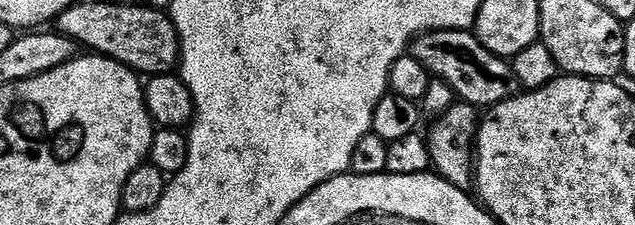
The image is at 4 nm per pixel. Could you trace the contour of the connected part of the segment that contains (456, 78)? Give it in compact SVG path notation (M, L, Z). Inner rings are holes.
M432 30L418 34L409 43L408 54L433 77L445 81L461 101L477 108L494 107L519 93L520 85L511 63L490 52L471 31Z

